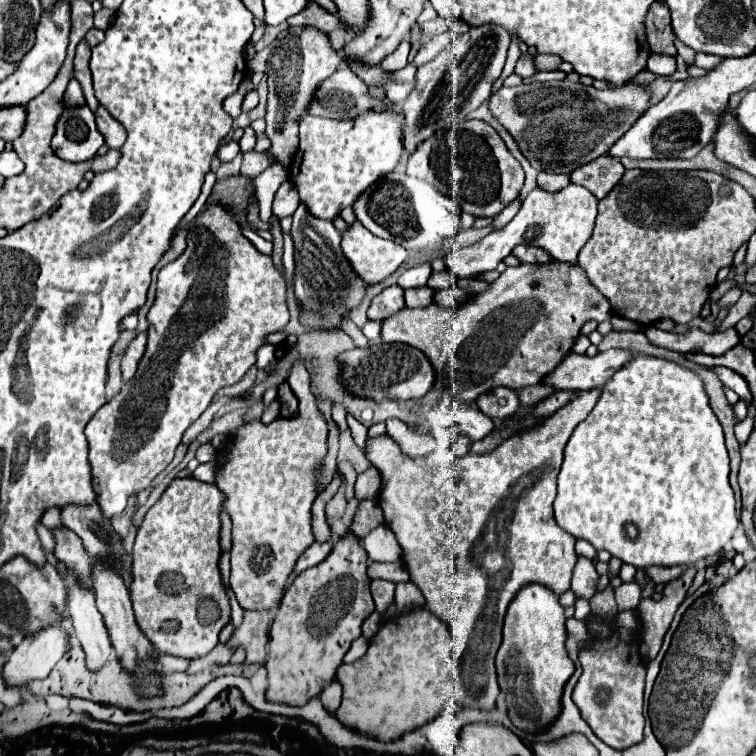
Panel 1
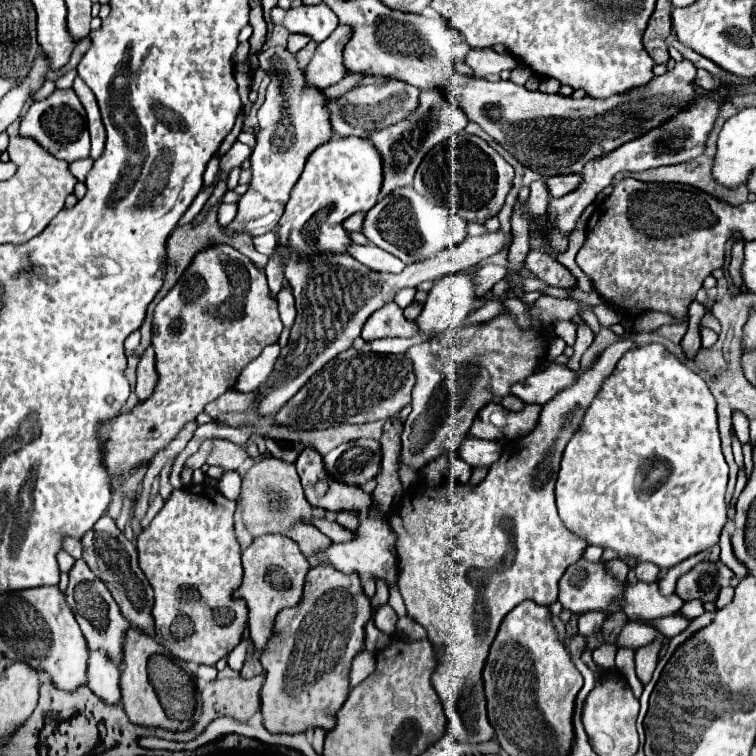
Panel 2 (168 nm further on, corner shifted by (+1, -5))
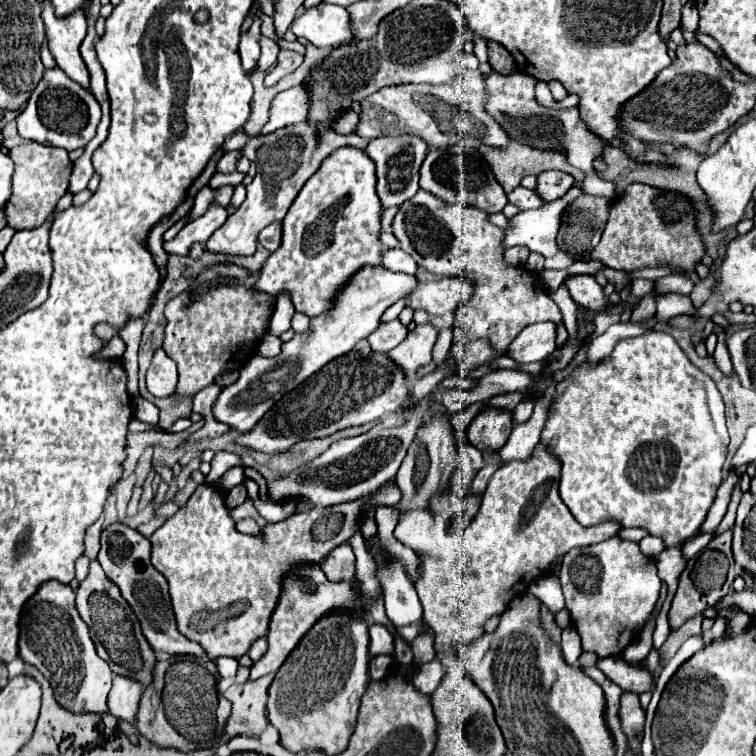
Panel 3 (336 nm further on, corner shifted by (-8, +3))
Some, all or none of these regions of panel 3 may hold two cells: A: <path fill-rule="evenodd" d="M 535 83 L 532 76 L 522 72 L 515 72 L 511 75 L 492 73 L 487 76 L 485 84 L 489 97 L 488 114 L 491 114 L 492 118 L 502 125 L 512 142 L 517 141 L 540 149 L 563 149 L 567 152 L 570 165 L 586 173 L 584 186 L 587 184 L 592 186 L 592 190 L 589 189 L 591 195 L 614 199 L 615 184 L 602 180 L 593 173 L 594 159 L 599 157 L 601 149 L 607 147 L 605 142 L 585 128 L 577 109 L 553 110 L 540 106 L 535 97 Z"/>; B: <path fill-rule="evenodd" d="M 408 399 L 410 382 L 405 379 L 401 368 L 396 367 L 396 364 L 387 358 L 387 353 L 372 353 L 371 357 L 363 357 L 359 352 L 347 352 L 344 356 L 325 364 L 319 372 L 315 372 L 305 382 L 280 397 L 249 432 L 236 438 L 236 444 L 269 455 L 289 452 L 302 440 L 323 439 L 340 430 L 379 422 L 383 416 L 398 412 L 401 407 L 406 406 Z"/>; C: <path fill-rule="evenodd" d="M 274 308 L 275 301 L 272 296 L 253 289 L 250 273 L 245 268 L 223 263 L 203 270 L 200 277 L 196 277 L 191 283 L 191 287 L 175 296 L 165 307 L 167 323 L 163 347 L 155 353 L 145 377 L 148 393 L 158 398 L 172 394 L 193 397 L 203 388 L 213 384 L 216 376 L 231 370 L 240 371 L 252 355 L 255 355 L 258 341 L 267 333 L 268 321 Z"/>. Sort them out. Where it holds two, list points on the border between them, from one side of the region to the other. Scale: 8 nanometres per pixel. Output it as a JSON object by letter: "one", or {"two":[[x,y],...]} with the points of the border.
{"A":"one","B":"one","C":{"two":[[163,347],[162,349],[176,365],[178,375],[176,393]]}}

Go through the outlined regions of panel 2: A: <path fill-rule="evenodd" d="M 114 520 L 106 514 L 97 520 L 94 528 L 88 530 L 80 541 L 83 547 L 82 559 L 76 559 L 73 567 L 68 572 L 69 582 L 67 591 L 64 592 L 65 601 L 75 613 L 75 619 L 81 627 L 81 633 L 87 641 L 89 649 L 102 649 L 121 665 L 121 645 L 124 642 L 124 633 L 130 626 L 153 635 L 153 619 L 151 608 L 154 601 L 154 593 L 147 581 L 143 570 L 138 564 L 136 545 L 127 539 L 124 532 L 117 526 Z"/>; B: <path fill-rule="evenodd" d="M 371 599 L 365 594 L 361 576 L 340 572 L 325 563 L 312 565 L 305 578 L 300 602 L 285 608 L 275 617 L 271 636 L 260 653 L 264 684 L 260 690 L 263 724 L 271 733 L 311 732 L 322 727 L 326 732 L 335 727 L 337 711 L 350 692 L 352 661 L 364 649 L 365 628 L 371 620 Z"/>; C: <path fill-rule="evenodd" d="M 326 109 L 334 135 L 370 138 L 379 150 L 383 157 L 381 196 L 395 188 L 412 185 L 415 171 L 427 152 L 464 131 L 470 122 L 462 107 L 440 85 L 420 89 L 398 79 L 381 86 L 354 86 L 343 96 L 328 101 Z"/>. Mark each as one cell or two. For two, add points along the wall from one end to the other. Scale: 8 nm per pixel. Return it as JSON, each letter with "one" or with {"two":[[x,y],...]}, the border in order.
{"A":{"two":[[81,559],[112,595],[120,614],[130,625]]},"B":"one","C":{"two":[[420,89],[417,104],[410,111],[398,121],[375,131],[370,137]]}}

